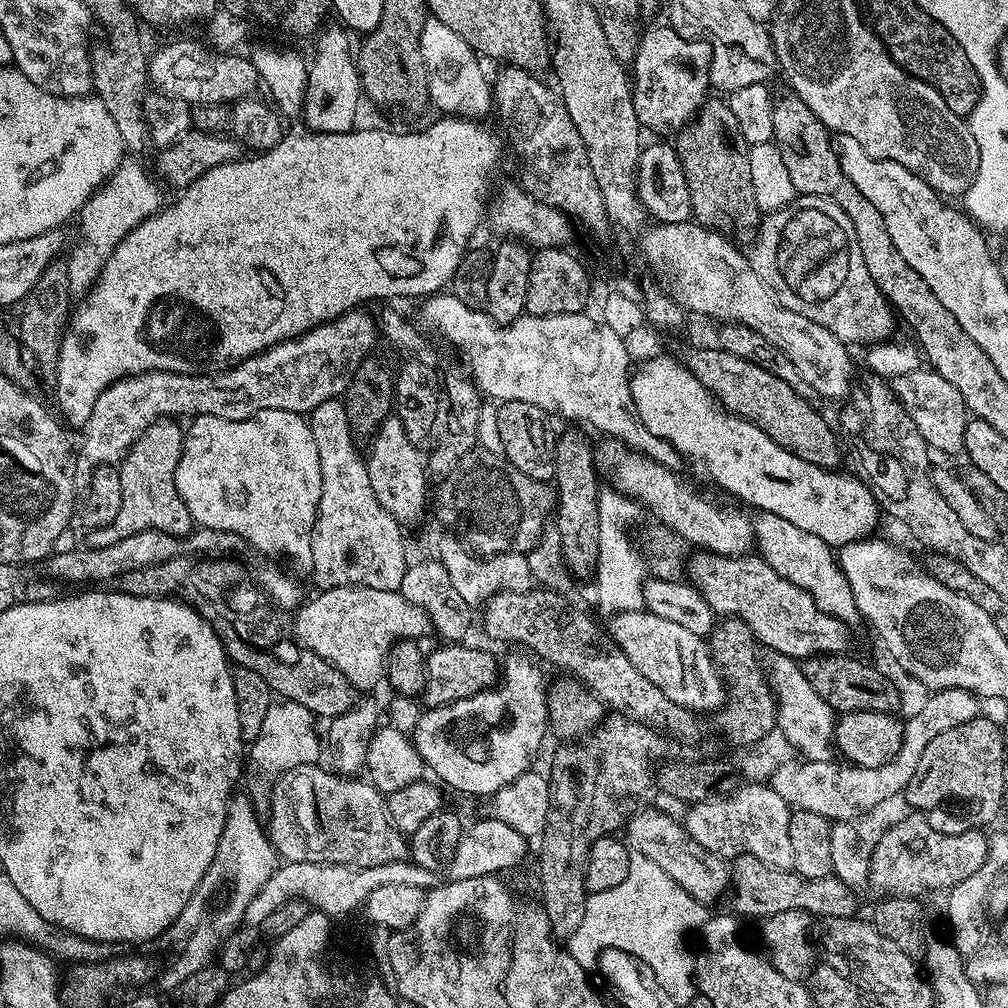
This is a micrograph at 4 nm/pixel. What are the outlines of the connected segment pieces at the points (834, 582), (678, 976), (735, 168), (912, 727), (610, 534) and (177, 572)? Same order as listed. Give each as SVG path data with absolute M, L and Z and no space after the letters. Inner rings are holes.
M761 510L755 513L752 520L752 535L755 547L765 562L774 566L774 570L778 570L782 578L794 582L794 586L806 589L814 598L814 602L818 603L820 610L838 617L847 624L859 619L850 582L846 582L846 574L842 574L839 559L830 545L822 542L822 538L800 530L798 526L794 526L794 522L788 522L778 514Z
M632 852L630 874L614 890L593 892L586 902L586 914L582 926L574 935L567 937L566 947L578 963L595 965L605 948L626 950L649 964L664 993L677 1005L687 1006L696 995L696 958L688 943L692 935L703 929L706 919L705 905L699 904L658 862L646 858L646 854Z
M712 99L701 103L692 123L680 129L674 140L686 182L690 186L692 214L695 223L713 230L728 230L724 228L731 224L736 228L755 229L762 213L754 198L754 178L750 178L750 145L742 138L727 99Z
M942 689L929 695L926 706L918 714L904 720L904 741L898 754L886 766L862 768L847 762L832 760L796 759L780 764L772 772L770 787L793 809L810 810L810 814L822 814L829 822L852 822L855 816L876 808L907 789L908 783L918 770L918 762L922 762L922 753L926 746L938 738L945 730L950 730L962 722L968 722L979 715L979 697L962 689Z
M604 490L598 497L598 562L594 585L596 600L604 612L639 612L645 607L646 560L641 549L637 545L635 548L628 537L628 527L635 522L639 512L642 512L641 505L618 491Z
M185 554L170 558L170 562L158 562L158 566L126 570L126 574L116 579L114 588L134 598L183 600L203 620L210 622L229 661L254 670L254 674L262 674L277 697L292 700L320 718L346 714L358 702L358 689L334 665L284 633L281 609L261 591L253 573L232 559L236 558L197 558Z

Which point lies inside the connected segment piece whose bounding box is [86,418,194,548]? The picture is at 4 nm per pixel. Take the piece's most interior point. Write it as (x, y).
(150, 501)

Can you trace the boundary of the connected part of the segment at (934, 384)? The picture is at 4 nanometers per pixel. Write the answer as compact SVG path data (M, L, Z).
M931 367L915 368L910 374L902 374L891 381L892 391L900 399L900 405L910 414L918 434L928 444L929 449L940 452L964 451L964 435L970 419L968 407L964 405L962 394L942 378L942 374L932 371Z

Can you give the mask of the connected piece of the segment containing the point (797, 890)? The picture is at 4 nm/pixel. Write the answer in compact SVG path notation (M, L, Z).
M737 856L730 864L731 911L737 917L756 916L763 918L770 914L782 914L786 910L802 910L813 918L839 917L840 900L850 896L850 890L837 876L823 876L807 880L796 872L782 868L772 868L753 856Z

